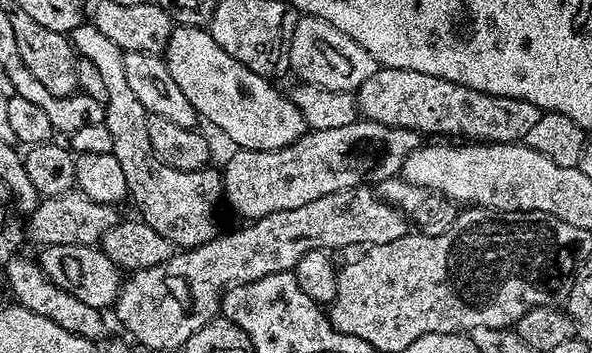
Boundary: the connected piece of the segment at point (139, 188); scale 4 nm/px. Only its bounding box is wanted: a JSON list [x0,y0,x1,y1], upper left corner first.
[71,23,223,250]

